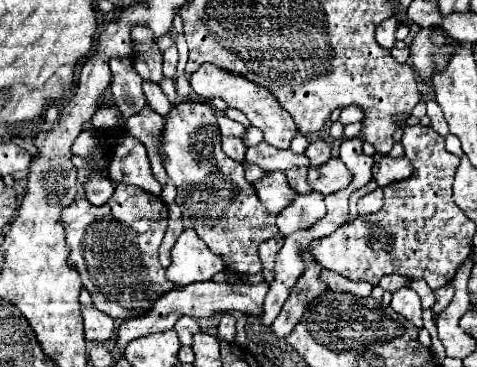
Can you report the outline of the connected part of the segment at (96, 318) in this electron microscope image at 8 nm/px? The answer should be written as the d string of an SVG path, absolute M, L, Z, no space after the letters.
M94 307L82 309L84 325L86 325L86 339L88 341L108 341L116 331L116 321Z

